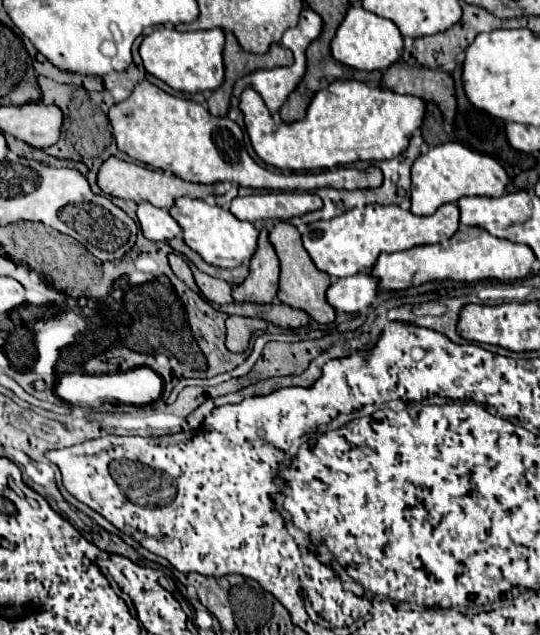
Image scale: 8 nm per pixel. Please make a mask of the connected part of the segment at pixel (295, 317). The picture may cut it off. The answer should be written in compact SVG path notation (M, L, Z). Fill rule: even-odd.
M280 301L270 305L256 305L256 303L230 303L230 305L212 305L214 309L220 309L228 315L244 315L244 317L260 317L264 321L270 321L282 329L298 329L308 323L308 315L300 309L288 307Z

